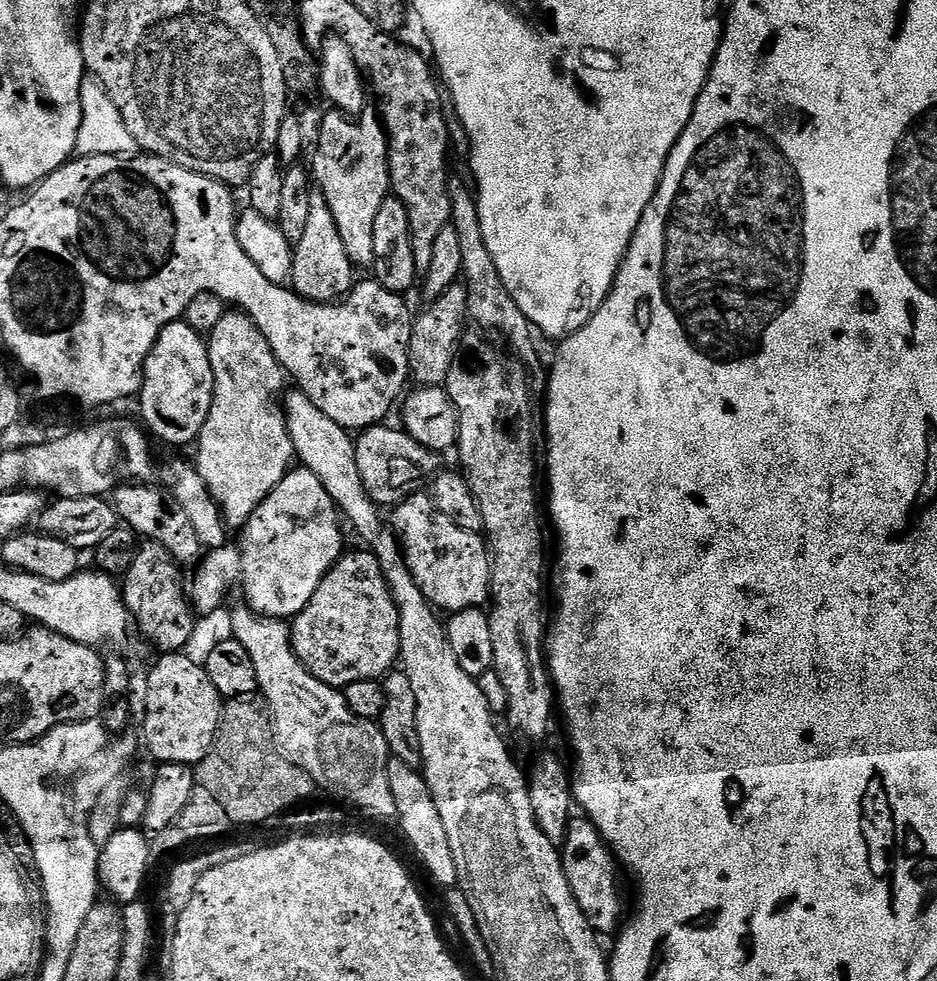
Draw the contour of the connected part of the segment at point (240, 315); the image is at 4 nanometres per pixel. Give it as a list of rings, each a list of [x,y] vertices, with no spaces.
[[[243,310],[225,311],[206,341],[214,372],[213,405],[198,439],[200,457],[194,460],[194,467],[220,508],[225,525],[240,530],[294,464],[292,439],[281,408],[286,373],[262,330]]]

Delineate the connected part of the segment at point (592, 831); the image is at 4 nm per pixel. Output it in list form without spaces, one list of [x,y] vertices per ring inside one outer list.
[[[573,815],[566,830],[560,861],[566,874],[566,882],[570,882],[570,890],[578,906],[582,906],[582,914],[586,914],[586,922],[590,922],[590,926],[598,934],[612,931],[615,933],[625,919],[624,896],[620,893],[620,876],[616,873],[618,861],[612,855],[612,849],[600,837],[600,831],[593,826],[587,816]]]

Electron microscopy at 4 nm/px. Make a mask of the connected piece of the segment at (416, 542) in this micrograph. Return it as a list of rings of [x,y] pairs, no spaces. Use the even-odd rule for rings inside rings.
[[[417,494],[391,509],[390,527],[396,533],[414,582],[433,608],[444,614],[484,608],[492,594],[492,558],[485,537],[454,526],[441,516],[431,495]]]

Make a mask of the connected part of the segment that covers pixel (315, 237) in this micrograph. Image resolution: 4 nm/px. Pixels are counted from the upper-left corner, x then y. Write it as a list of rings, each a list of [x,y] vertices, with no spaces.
[[[313,191],[308,225],[302,233],[302,242],[298,242],[292,249],[290,287],[304,300],[312,300],[315,304],[330,304],[339,301],[352,291],[354,287],[352,271],[354,265],[350,254],[346,254],[342,234],[338,234],[338,222],[334,222],[334,214],[330,214],[330,206],[323,192]]]

